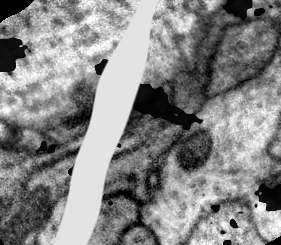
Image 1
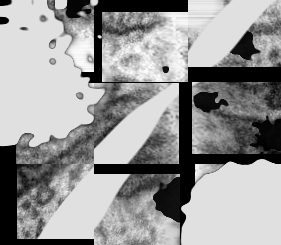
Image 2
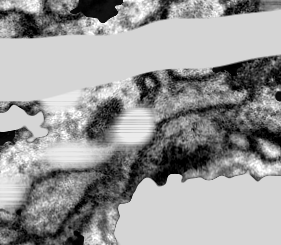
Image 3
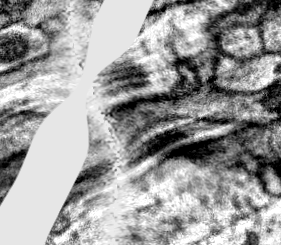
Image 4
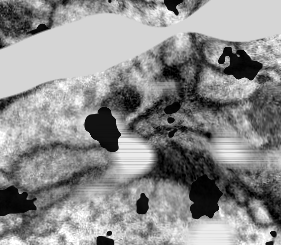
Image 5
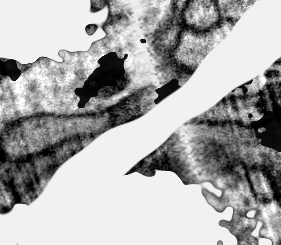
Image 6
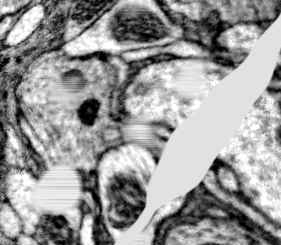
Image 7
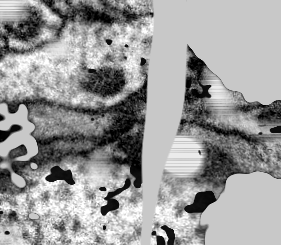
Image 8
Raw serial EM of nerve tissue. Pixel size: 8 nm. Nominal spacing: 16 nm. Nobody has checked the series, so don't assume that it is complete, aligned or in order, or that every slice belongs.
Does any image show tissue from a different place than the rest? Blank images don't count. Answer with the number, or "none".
7

